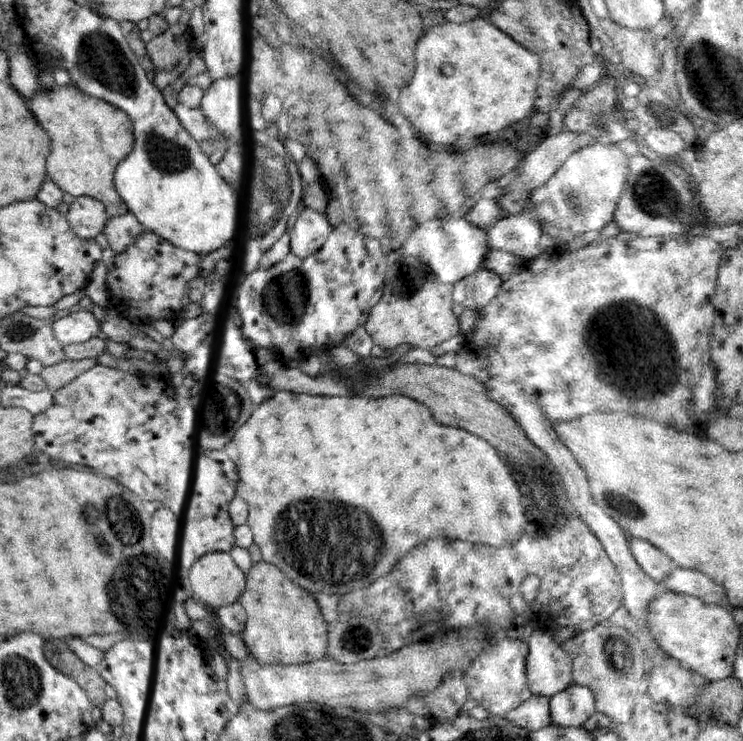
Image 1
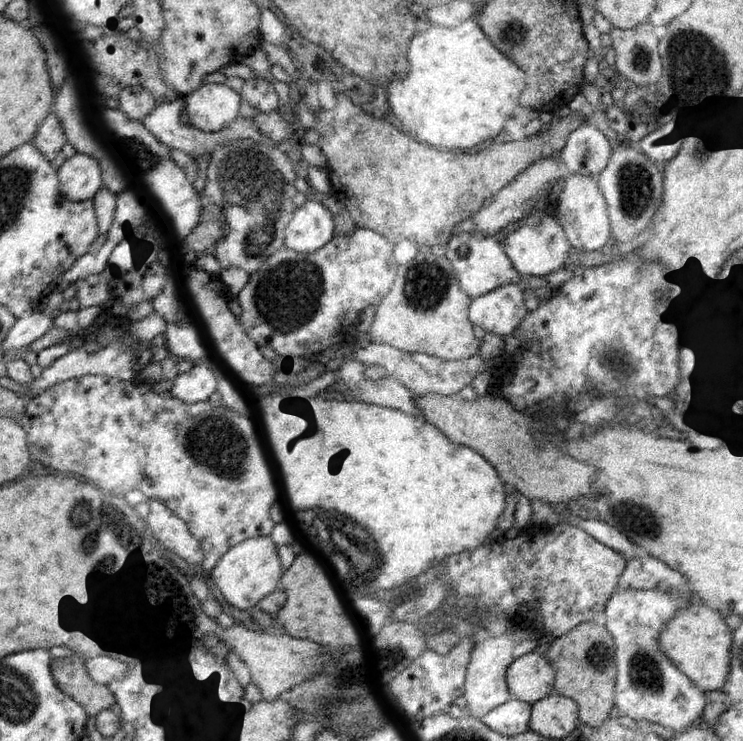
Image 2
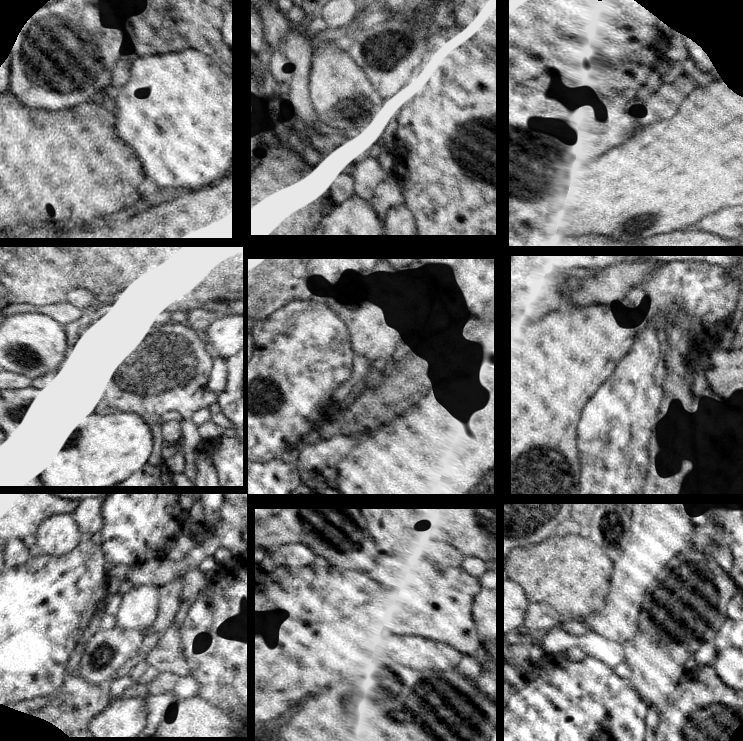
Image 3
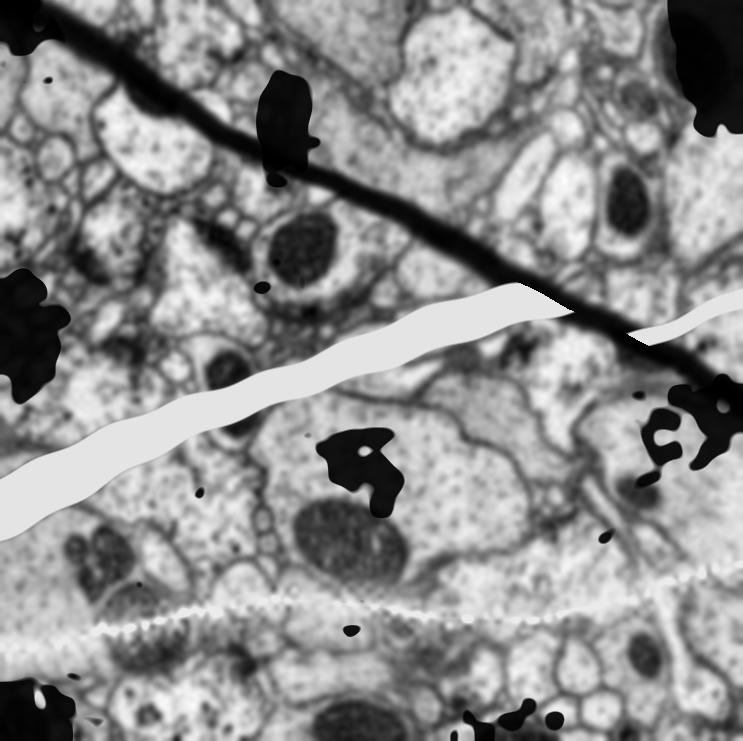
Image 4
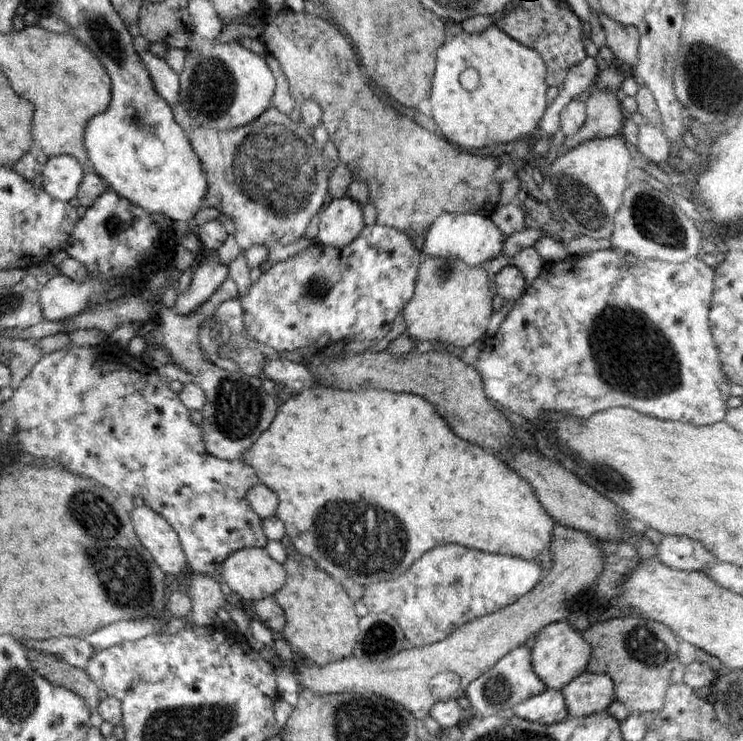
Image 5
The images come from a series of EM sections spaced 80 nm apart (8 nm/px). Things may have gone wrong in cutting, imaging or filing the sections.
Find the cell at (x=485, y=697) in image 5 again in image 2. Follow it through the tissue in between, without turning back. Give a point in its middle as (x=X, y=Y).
(x=485, y=687)

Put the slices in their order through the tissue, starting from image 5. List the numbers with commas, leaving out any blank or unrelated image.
5, 3, 1, 4, 2

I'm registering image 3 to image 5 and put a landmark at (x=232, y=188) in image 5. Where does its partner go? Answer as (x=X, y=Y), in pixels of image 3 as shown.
(x=146, y=403)

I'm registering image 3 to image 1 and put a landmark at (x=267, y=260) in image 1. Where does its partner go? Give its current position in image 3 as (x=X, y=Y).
(x=220, y=380)

